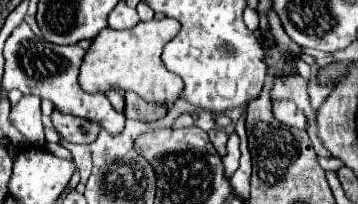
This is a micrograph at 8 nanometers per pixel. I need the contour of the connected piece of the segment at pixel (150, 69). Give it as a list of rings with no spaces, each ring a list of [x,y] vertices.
[[[152,19],[140,21],[134,29],[114,31],[102,29],[88,49],[82,69],[80,85],[88,93],[104,93],[108,87],[118,91],[134,91],[152,103],[174,103],[184,87],[182,79],[166,69],[162,63],[162,49],[180,33],[180,23],[176,19]]]

